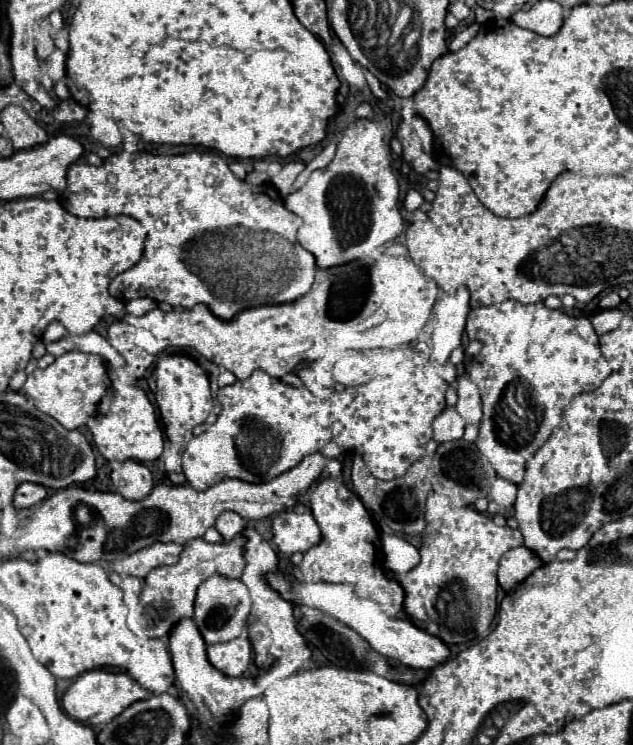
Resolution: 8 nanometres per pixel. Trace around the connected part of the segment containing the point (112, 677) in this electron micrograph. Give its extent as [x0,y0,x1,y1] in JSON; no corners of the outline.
[61,669,151,725]

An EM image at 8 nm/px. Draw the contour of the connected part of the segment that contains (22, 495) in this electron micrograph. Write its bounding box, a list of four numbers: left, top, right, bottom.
[13,483,47,509]

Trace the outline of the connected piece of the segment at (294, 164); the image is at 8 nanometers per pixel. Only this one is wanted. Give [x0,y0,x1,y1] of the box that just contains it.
[271,161,305,197]

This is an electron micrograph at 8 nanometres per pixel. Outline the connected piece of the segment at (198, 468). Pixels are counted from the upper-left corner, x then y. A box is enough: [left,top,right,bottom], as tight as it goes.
[181,369,331,489]

